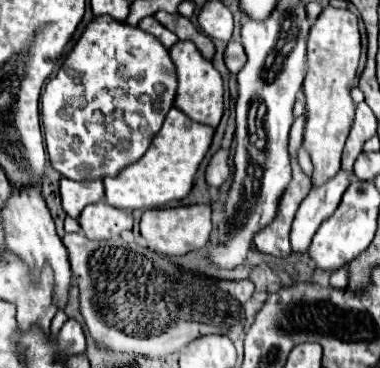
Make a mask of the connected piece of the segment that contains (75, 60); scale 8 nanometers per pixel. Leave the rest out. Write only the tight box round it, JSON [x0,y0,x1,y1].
[41,16,177,180]

